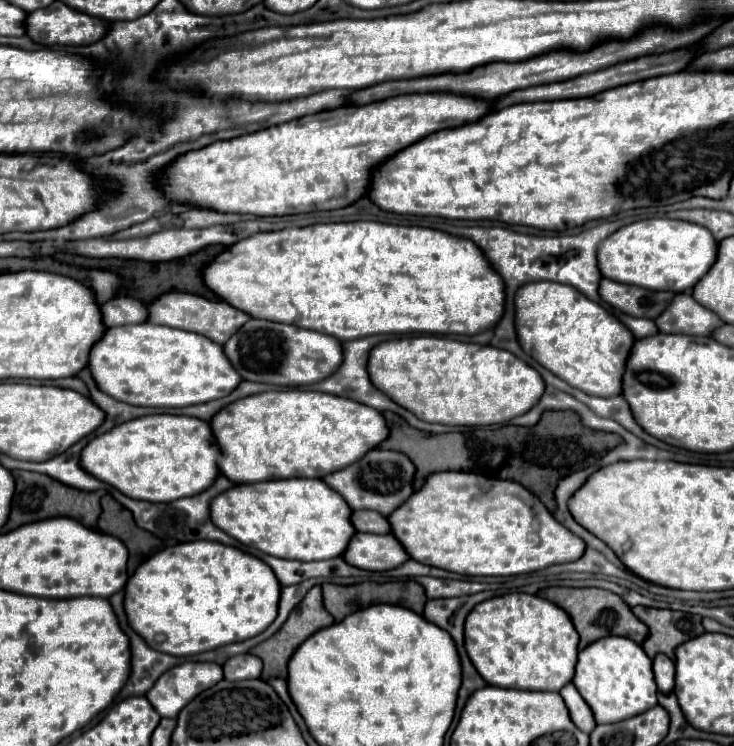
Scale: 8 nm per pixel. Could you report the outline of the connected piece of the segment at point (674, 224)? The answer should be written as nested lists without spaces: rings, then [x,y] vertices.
[[[648,218],[622,226],[608,236],[598,250],[598,266],[604,278],[636,284],[648,290],[688,292],[716,262],[718,242],[708,228],[686,220]]]

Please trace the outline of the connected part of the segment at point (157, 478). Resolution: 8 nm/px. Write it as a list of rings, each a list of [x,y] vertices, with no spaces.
[[[156,414],[124,422],[96,436],[82,450],[82,468],[136,500],[170,502],[196,496],[218,478],[220,446],[208,422],[192,416]]]

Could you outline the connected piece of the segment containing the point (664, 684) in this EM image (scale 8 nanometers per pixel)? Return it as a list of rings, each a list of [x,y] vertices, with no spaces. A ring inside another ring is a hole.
[[[658,654],[654,658],[654,678],[656,678],[658,690],[660,692],[672,692],[674,690],[674,676],[676,676],[674,662],[668,656]]]

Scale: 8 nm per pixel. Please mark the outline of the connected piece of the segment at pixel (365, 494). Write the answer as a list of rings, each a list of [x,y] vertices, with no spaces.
[[[372,450],[348,468],[324,476],[324,482],[330,484],[352,510],[376,510],[384,516],[390,516],[414,494],[414,474],[416,466],[406,454],[392,450]]]

